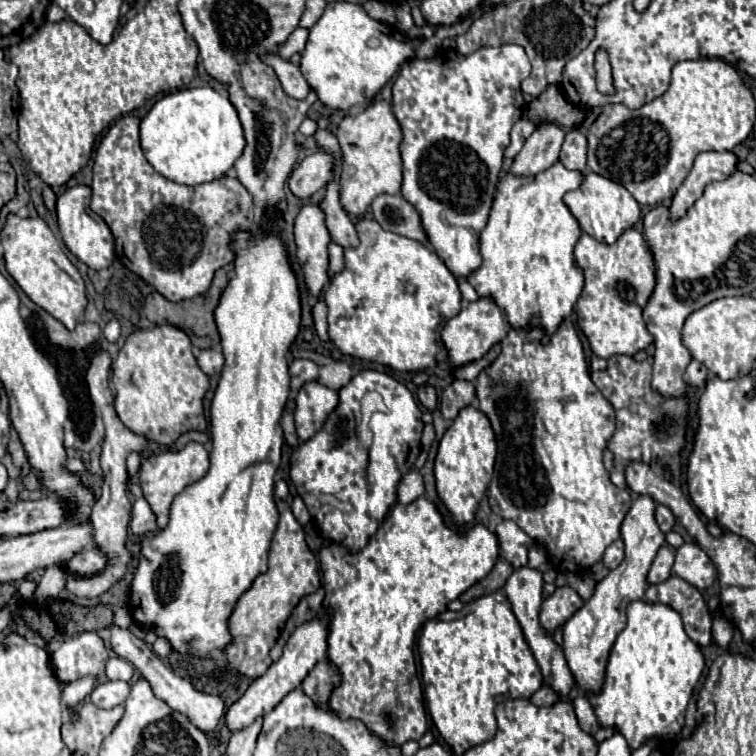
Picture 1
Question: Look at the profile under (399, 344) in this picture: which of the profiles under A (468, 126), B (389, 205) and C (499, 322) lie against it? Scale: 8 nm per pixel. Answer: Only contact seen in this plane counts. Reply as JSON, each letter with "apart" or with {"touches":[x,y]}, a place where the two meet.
{"A":{"touches":[442,260]},"B":{"touches":[396,232]},"C":{"touches":[441,331]}}

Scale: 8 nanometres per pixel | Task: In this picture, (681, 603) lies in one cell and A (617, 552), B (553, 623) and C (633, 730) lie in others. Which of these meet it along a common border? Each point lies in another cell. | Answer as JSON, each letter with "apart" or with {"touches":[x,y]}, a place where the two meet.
{"A":"apart","B":"apart","C":{"touches":[681,620]}}

